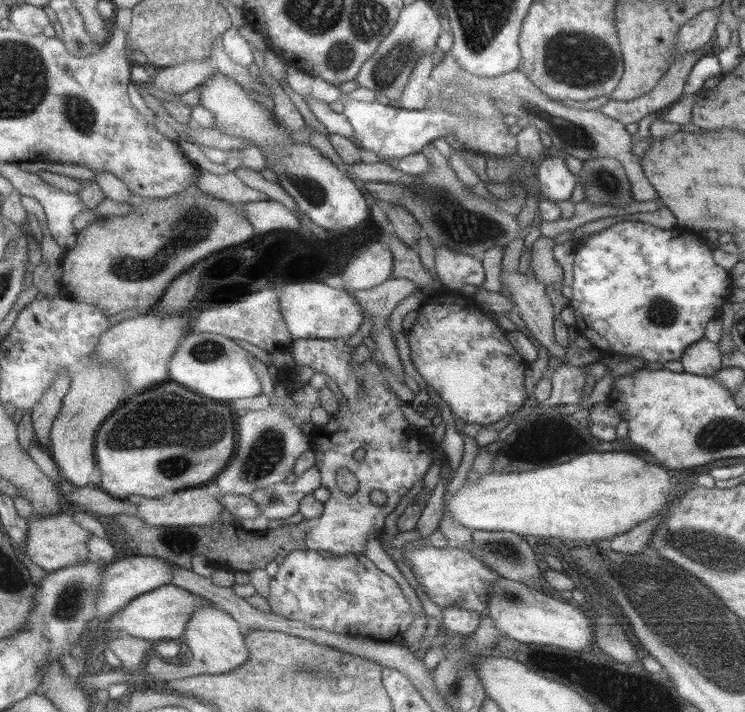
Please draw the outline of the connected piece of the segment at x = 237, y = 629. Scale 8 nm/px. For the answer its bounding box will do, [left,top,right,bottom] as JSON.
[183,603,249,676]

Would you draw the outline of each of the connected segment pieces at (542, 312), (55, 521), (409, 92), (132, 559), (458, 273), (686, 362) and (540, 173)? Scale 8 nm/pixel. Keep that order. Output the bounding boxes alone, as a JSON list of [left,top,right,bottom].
[[501,267,567,359],[22,511,92,572],[402,53,434,111],[97,553,175,619],[436,246,485,290],[680,336,724,377],[536,158,578,200]]

